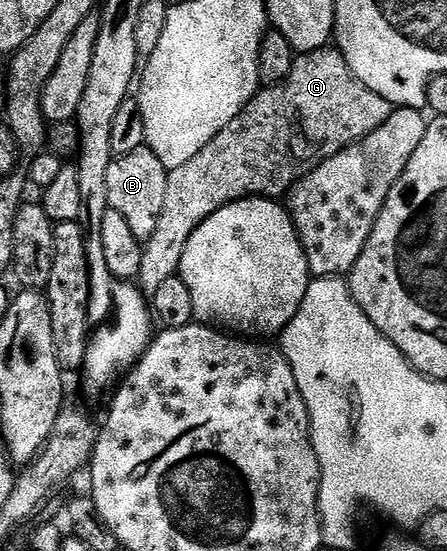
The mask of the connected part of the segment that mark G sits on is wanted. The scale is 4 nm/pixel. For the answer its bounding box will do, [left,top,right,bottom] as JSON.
[138,47,393,295]

